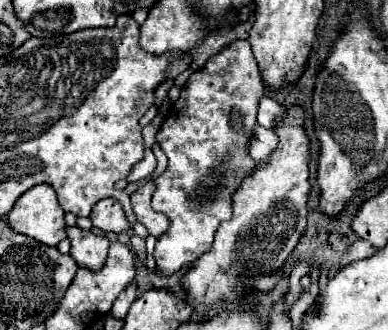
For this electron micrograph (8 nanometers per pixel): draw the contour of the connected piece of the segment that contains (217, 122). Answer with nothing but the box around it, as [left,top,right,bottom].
[152,41,264,275]

